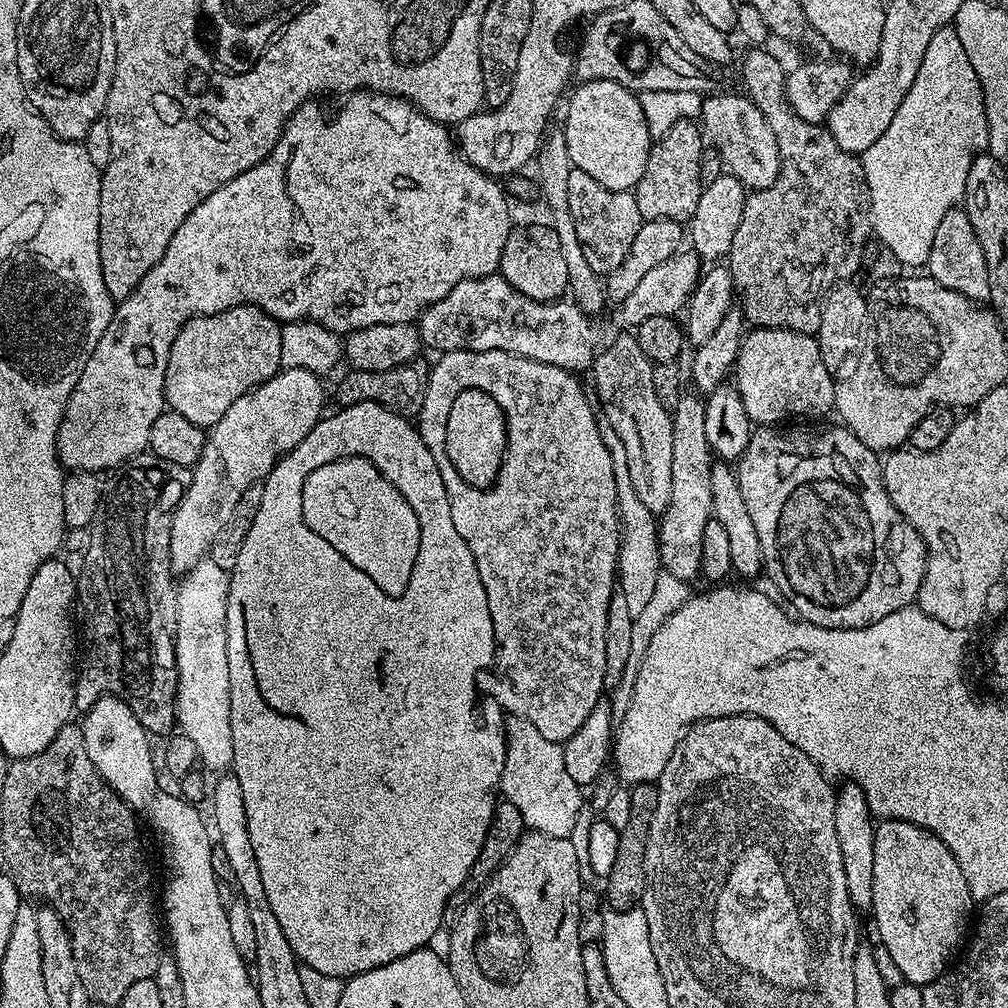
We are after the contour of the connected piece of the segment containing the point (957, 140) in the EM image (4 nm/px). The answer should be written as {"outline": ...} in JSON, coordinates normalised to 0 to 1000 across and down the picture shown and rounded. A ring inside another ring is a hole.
{"outline":[[[938,26],[923,38],[906,84],[899,97],[895,97],[891,113],[887,113],[883,125],[879,125],[879,133],[853,155],[857,183],[861,187],[861,215],[865,217],[868,237],[887,248],[887,256],[891,256],[894,264],[901,265],[902,262],[905,265],[902,267],[909,268],[912,262],[913,265],[920,263],[923,244],[927,244],[927,228],[931,228],[931,220],[935,220],[940,210],[955,203],[962,165],[970,149],[979,141],[980,126],[970,73],[966,73],[966,65],[962,65],[962,57],[958,55],[947,27]]]}

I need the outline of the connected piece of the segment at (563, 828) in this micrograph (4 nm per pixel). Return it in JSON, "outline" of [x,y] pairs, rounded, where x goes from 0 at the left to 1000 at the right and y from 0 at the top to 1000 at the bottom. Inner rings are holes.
{"outline":[[[514,710],[503,711],[500,739],[502,752],[496,769],[495,789],[514,803],[525,822],[541,825],[548,831],[564,832],[570,813],[581,796],[577,782],[562,765],[559,741],[542,732],[534,720]]]}

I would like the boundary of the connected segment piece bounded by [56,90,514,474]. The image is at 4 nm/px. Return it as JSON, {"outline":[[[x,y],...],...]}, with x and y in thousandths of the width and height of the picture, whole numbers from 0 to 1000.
{"outline":[[[354,89],[342,99],[345,100],[338,105],[337,112],[326,123],[317,115],[305,115],[302,109],[291,111],[282,122],[282,130],[266,156],[248,165],[248,169],[236,173],[236,177],[224,181],[216,188],[212,188],[212,192],[208,192],[196,204],[192,204],[185,220],[181,220],[181,224],[173,228],[173,236],[169,236],[165,252],[161,252],[158,260],[148,268],[145,276],[141,276],[141,280],[137,280],[133,289],[114,303],[109,323],[105,323],[105,331],[97,335],[97,343],[93,343],[93,351],[89,351],[69,391],[63,417],[60,421],[56,451],[60,453],[60,459],[64,465],[75,470],[103,470],[106,469],[106,464],[118,465],[131,453],[140,451],[147,444],[149,423],[153,423],[153,415],[157,415],[157,411],[165,405],[163,376],[169,343],[173,343],[173,335],[177,335],[181,323],[194,313],[216,312],[247,302],[259,306],[264,312],[279,319],[311,317],[313,321],[323,323],[323,327],[344,331],[359,327],[363,323],[403,321],[412,318],[421,307],[442,296],[442,292],[446,292],[446,288],[450,288],[459,278],[487,274],[495,267],[502,236],[510,225],[508,214],[504,211],[504,198],[496,188],[497,180],[491,175],[484,175],[460,158],[450,142],[449,132],[448,135],[444,132],[445,124],[426,115],[408,99],[380,89]]]}

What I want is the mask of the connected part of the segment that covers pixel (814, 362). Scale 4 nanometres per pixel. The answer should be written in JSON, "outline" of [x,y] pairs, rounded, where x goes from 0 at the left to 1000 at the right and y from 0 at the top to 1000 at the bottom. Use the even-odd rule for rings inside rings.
{"outline":[[[747,324],[739,332],[738,340],[728,360],[728,383],[734,388],[736,403],[743,417],[750,423],[770,423],[782,419],[785,413],[813,413],[826,404],[829,396],[829,381],[826,370],[815,359],[813,340],[809,333],[797,333],[783,325]]]}

